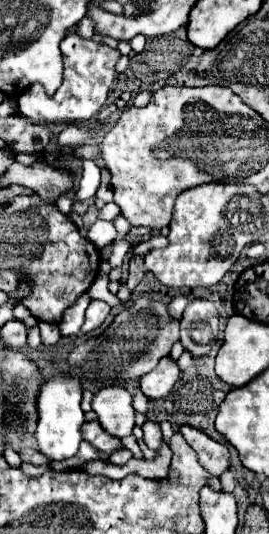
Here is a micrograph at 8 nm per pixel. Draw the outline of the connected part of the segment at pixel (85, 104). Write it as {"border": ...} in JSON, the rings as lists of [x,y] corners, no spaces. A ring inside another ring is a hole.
{"border":[[[70,33],[60,43],[64,55],[64,77],[62,85],[56,93],[48,95],[46,89],[38,83],[30,85],[26,93],[18,95],[18,111],[26,115],[32,123],[74,123],[88,121],[98,115],[102,109],[108,91],[116,77],[116,63],[120,59],[120,51],[112,49],[104,43],[96,43],[92,39],[84,39],[78,33]]]}

